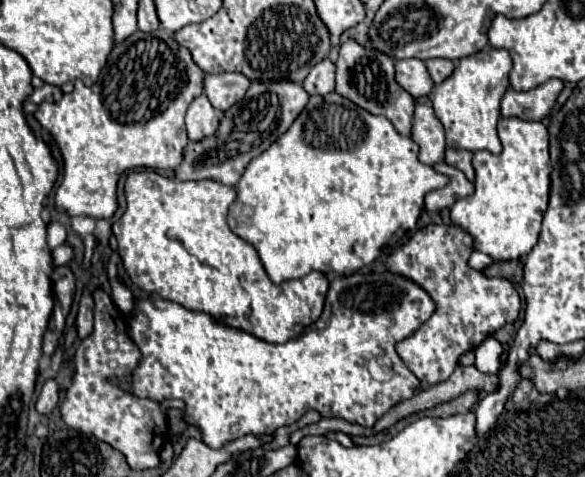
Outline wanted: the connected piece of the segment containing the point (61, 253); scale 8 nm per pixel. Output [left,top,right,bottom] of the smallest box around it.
[52,245,72,265]

